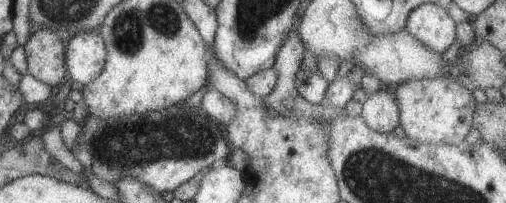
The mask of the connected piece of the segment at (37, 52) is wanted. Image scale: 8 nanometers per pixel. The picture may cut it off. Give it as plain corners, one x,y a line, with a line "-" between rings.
42,27
22,46
28,74
54,91
67,79
64,45
61,34

